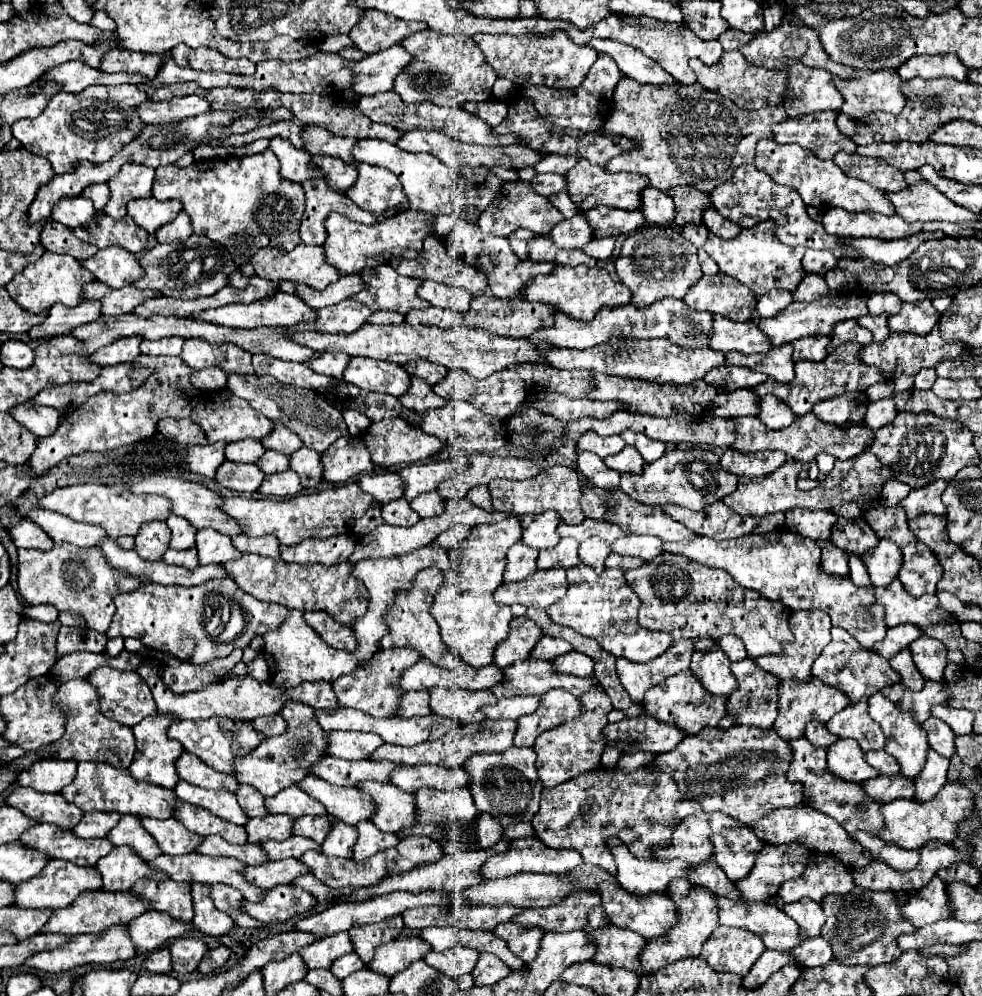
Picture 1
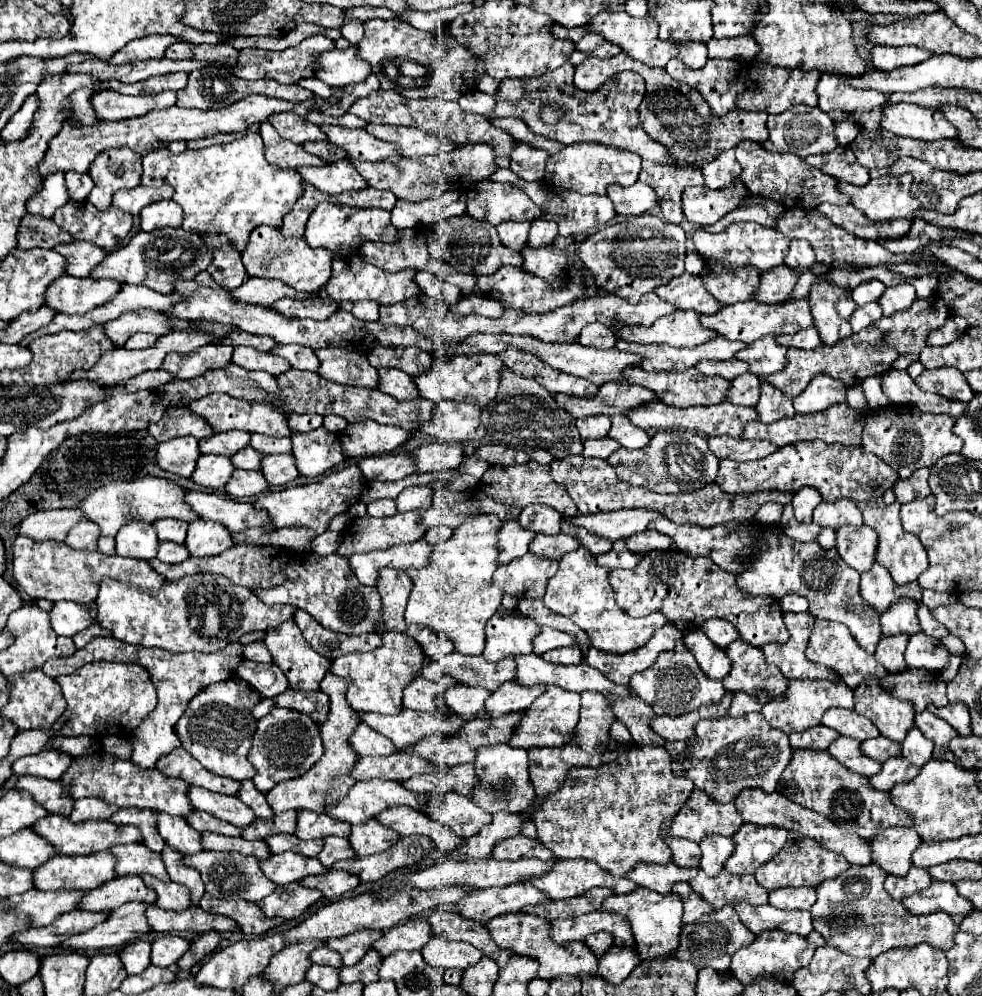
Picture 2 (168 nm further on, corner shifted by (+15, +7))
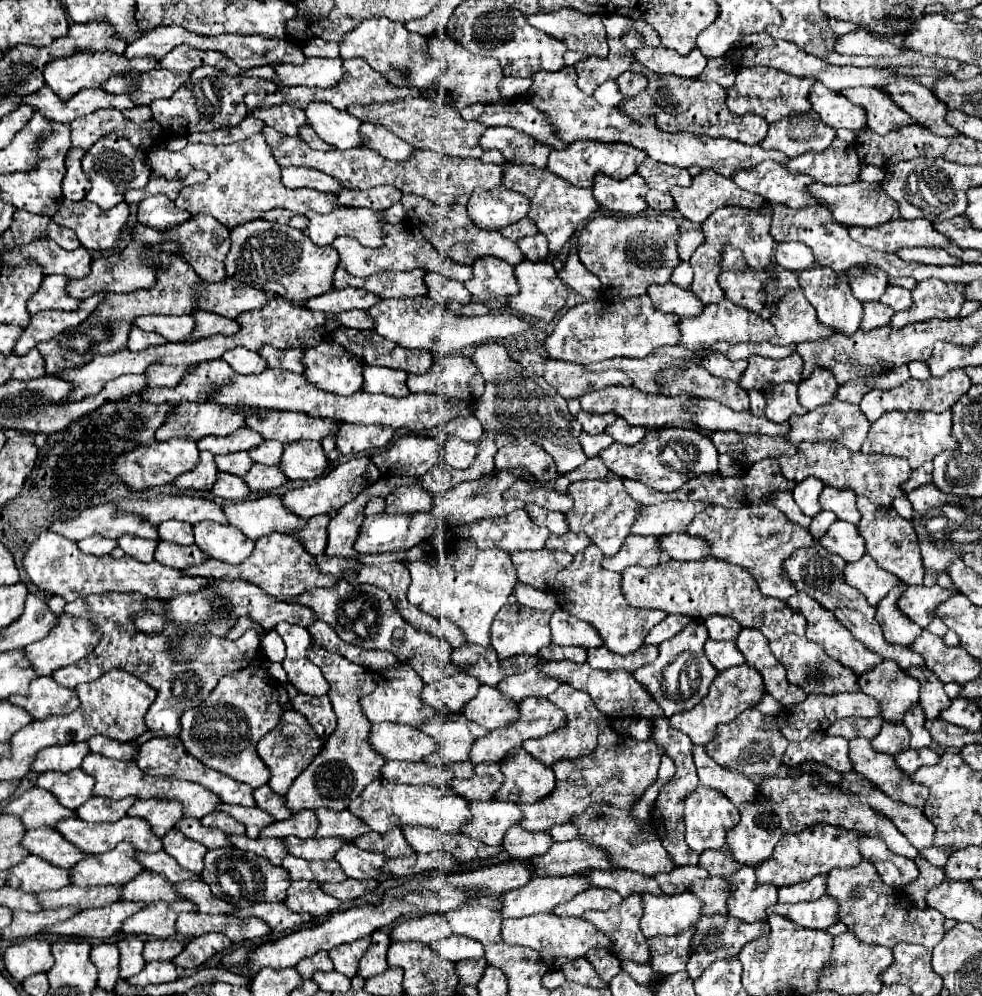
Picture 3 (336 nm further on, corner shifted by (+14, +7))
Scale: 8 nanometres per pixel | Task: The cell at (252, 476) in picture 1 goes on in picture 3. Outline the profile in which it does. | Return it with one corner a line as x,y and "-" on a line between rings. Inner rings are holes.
200,451
200,463
192,471
176,477
172,485
180,489
212,489
216,475
218,467
214,463
214,455
210,451

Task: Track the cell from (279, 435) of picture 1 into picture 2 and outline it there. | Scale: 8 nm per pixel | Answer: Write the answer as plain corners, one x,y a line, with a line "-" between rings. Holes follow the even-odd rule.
251,435
251,447
263,455
269,453
291,453
291,439
289,437
281,437
281,439
273,439
269,435

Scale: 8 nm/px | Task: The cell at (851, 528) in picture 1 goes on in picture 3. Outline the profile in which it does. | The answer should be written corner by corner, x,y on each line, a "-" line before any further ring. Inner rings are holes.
824,487
820,495
820,507
826,511
832,511
838,519
850,521
858,525
858,509
856,509
856,495
850,489
834,489
834,487

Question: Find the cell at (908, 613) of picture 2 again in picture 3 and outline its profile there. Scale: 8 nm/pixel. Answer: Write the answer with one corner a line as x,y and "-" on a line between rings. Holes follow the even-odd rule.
940,585
934,587
908,587
900,599
898,599
898,609
914,623
918,623
920,629
926,629
928,623
934,619
934,609
952,597
956,589
942,589

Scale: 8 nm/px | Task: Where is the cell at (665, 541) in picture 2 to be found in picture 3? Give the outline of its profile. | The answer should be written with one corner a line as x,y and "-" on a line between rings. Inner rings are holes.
670,533
658,539
658,547
670,557
670,559
680,559
680,561
694,561
708,557
706,543
702,539
690,537
686,533

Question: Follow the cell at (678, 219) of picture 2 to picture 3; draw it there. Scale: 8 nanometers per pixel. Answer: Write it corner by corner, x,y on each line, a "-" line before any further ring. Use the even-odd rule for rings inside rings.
650,189
650,191
646,193
646,203
648,203
654,211
658,211
658,213
668,213
668,211
674,209
674,199
672,199
672,195
660,193
660,191
654,191
654,189

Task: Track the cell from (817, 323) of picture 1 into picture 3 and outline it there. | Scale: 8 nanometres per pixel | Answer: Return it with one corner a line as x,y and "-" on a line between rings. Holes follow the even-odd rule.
722,299
720,303
710,303
704,307
702,315
690,317
690,319
680,319
680,345
698,351
700,347
710,347
716,341
726,341
726,343
742,343
742,341
770,341
774,337
774,325
770,321
764,321
758,313
746,311
744,307
738,307
730,303
728,299

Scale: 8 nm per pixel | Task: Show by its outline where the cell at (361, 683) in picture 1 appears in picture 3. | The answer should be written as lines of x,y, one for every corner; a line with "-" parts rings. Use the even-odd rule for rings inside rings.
398,663
398,667
388,667
382,671
370,671
376,681
374,693
366,695
360,699
362,711
368,717
370,723
382,723
382,721
392,721
392,723
404,723
404,725
420,725
432,715
438,715
434,709
426,707
420,701
420,691
424,687
424,681
418,679
412,667
406,667
406,663

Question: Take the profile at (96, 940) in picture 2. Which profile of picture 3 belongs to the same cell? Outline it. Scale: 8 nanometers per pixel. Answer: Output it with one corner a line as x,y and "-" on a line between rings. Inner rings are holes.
158,901
144,905
138,913
128,917
120,933
124,935
152,935
152,937
172,937
176,933
174,919
180,911
196,911
196,905
190,901

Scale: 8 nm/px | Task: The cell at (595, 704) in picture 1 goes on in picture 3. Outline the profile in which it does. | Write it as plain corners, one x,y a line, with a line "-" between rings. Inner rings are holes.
610,725
602,727
598,733
598,747
574,763
562,759
562,763
554,763
552,771
558,779
556,791
552,791
546,799
534,805
522,805
522,811
528,811
528,817
518,821
520,827
528,831
548,831
554,825
568,823
572,815
582,815
586,807
594,801
610,801
616,807
632,807
634,799
638,799
658,775
662,751
654,742
636,741
628,735
618,735

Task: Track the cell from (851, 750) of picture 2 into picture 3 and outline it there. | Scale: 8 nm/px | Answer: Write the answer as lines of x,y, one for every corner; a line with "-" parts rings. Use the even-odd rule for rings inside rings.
862,737
852,739
848,745
850,745
850,761
856,773
864,775
892,799
914,807
924,807
928,789
912,783
910,777
896,767
892,755
874,751
870,741

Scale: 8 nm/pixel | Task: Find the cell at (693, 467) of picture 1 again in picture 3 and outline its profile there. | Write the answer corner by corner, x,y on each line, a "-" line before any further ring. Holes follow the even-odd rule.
684,427
650,429
640,443
632,447
614,443
606,451
602,451
600,457
604,459
606,467
614,471
614,475
640,481
656,491
666,491
666,493
678,491
682,483
688,483
698,475
718,471
718,451
712,445
712,441
706,435

